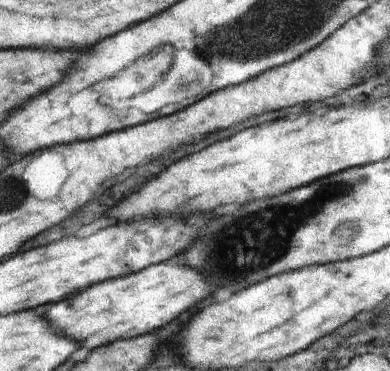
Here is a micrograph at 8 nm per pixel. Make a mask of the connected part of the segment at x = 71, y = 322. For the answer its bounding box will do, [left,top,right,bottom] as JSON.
[43,256,210,351]

